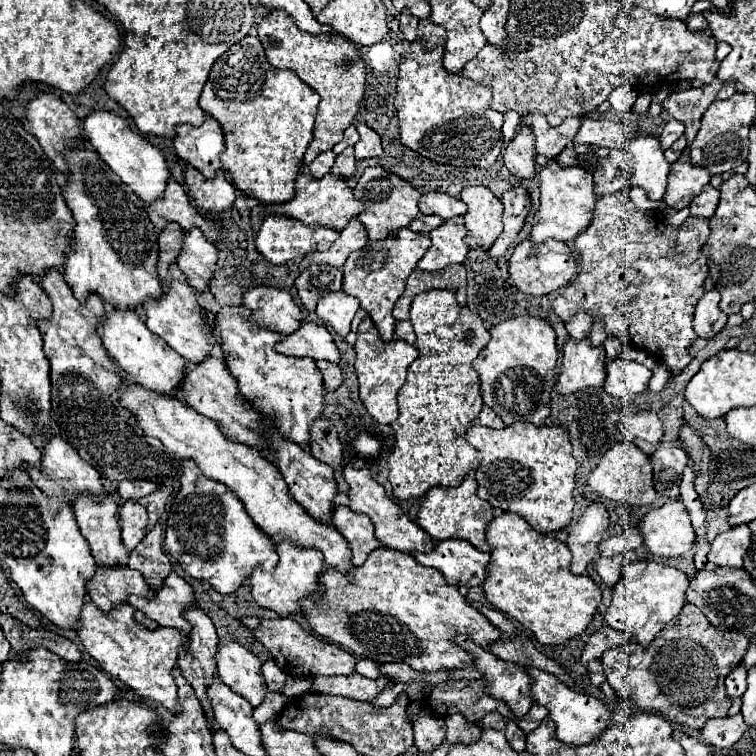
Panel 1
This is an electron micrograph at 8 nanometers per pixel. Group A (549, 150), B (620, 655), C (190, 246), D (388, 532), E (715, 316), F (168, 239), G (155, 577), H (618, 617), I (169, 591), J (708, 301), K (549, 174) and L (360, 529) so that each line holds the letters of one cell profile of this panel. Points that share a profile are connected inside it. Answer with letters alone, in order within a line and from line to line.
A
B
C
D
E J
F
G
H
I
K
L

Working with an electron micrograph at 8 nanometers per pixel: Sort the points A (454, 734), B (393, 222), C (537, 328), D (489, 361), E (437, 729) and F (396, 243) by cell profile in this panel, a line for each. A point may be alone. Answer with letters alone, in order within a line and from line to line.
A
B
C D
E
F

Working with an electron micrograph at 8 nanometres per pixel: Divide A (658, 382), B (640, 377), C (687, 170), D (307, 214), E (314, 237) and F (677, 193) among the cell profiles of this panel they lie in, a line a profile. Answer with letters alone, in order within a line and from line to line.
A
B
C F
D
E

